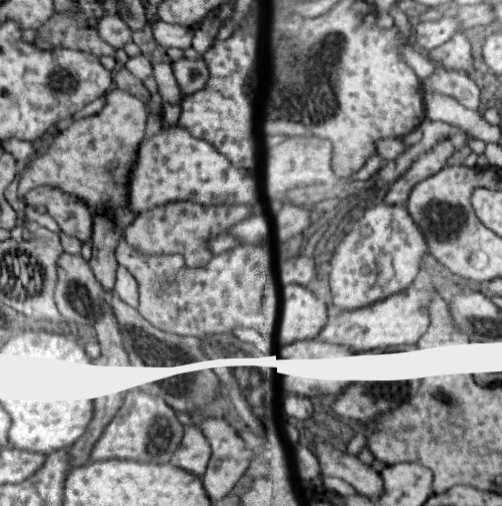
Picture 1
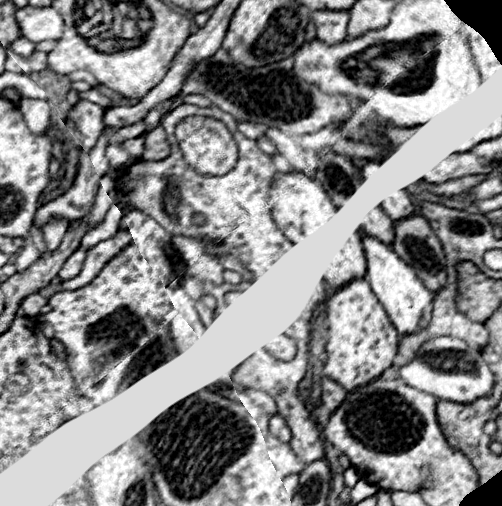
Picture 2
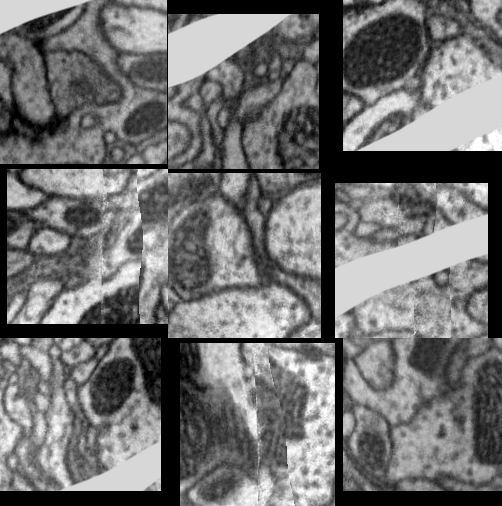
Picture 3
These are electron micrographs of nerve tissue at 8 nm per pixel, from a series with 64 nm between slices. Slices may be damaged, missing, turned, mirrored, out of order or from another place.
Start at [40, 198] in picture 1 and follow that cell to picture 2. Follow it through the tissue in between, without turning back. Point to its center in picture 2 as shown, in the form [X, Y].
[80, 133]

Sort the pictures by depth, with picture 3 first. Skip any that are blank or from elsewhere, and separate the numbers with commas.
3, 2, 1

